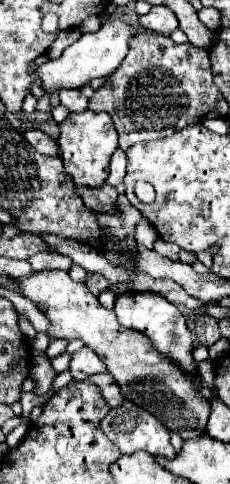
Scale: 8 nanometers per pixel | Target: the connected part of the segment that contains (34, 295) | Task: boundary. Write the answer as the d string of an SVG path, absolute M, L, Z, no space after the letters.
M44 270L18 280L18 286L32 302L46 304L46 318L50 320L48 336L82 340L106 364L108 372L116 378L126 400L142 406L154 414L170 432L182 432L184 440L206 436L210 416L210 402L200 394L200 374L188 374L172 358L160 354L150 338L138 330L122 328L112 310L106 310L86 284L74 282L64 270Z

